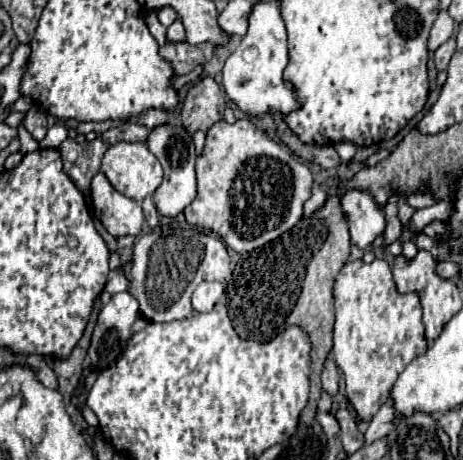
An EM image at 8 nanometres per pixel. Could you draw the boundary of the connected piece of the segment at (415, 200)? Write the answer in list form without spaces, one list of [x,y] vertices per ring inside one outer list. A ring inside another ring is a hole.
[[[417,193],[417,195],[409,195],[409,197],[407,197],[407,203],[409,203],[413,209],[423,209],[423,207],[433,205],[435,199],[433,199],[431,195],[421,195],[421,193]]]

